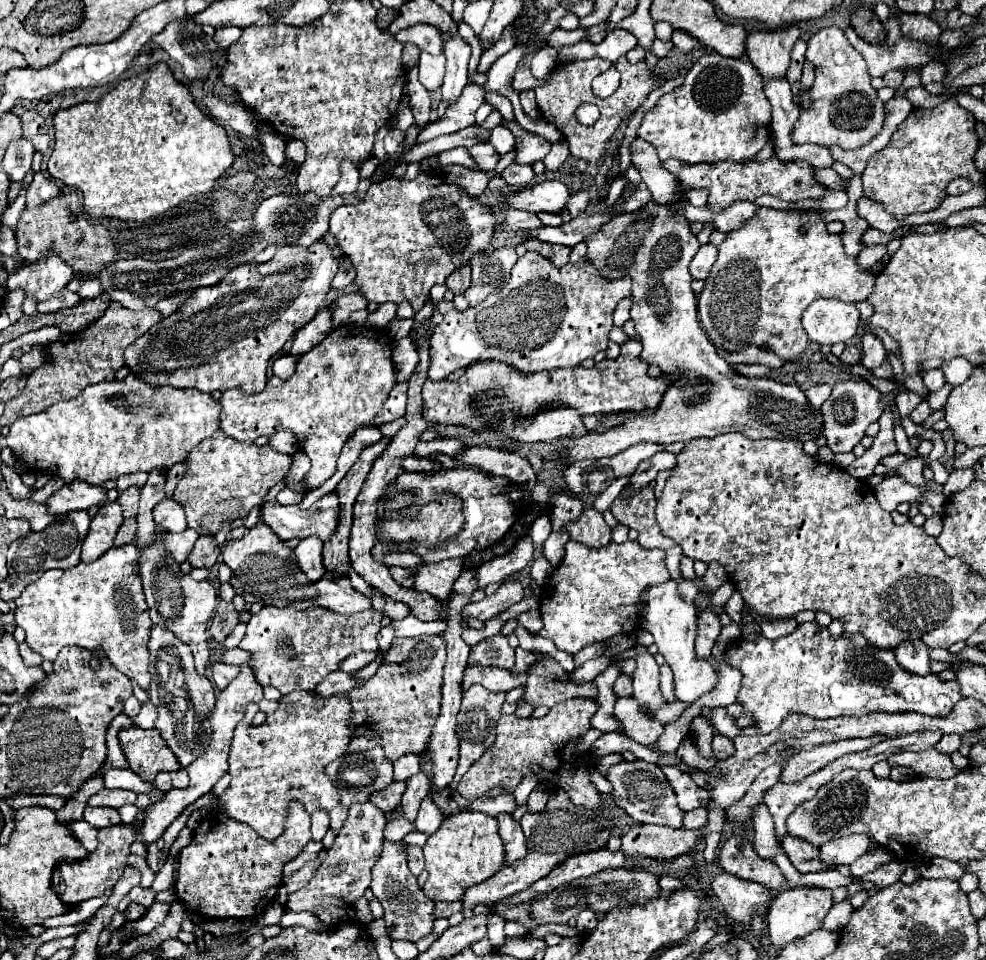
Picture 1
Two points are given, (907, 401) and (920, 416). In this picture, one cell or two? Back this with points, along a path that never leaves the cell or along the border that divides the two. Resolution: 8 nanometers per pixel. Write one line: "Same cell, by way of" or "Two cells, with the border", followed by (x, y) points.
Two cells, with the border (909, 416), (911, 411), (924, 398)

